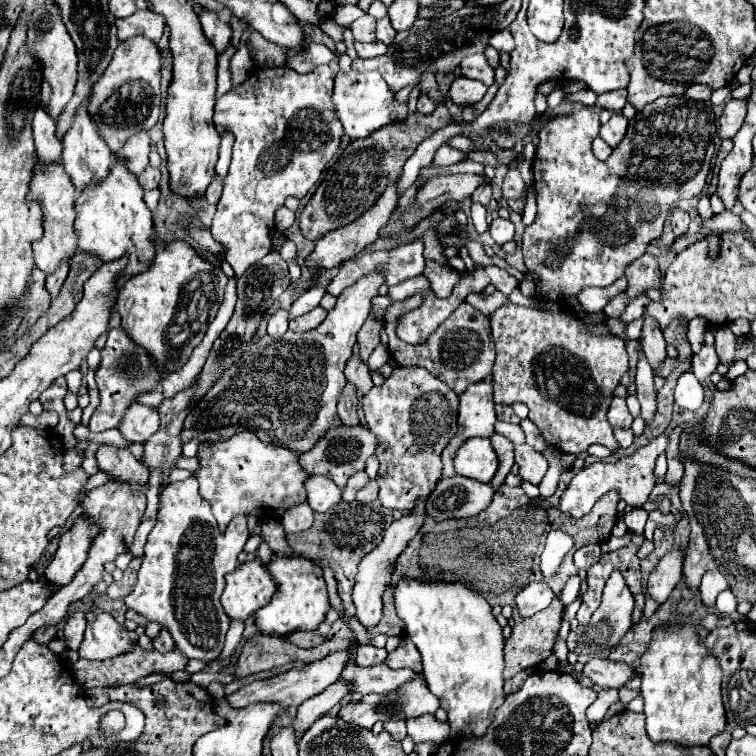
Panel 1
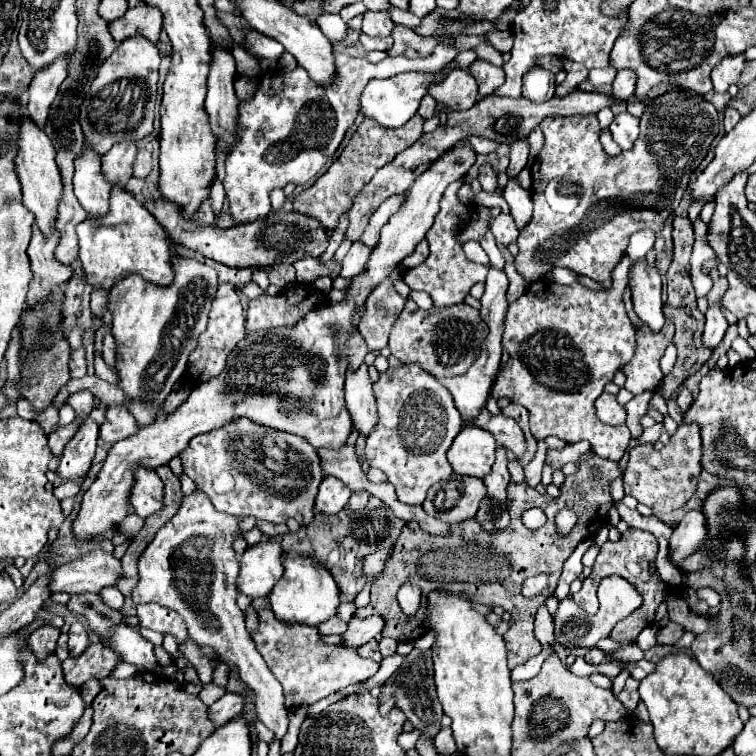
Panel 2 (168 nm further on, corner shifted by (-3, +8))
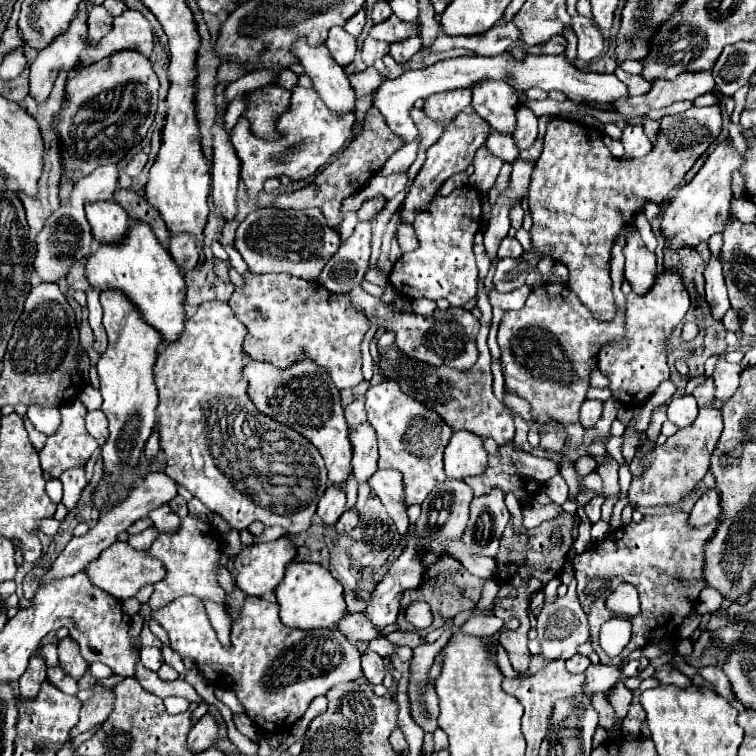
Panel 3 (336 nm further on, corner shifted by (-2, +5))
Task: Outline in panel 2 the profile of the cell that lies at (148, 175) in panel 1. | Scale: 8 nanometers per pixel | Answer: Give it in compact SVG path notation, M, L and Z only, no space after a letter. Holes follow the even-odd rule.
M139 150L139 156L135 160L135 178L147 178L151 172L151 152L149 150Z

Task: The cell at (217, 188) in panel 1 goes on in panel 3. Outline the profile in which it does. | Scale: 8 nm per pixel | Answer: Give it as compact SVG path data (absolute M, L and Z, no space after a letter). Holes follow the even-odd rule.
M172 235L168 253L174 257L176 265L182 271L190 271L196 267L198 261L198 249L194 243L194 235Z

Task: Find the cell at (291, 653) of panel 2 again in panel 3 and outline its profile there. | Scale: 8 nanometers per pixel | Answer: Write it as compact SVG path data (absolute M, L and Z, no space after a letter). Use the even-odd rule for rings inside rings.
M194 595L174 599L152 617L168 631L172 649L188 655L206 681L220 681L234 689L250 721L264 733L288 731L308 709L310 701L330 687L354 681L360 675L360 653L336 629L288 629L278 617L278 605L262 597L246 597L238 617L232 619L230 649L224 649L210 625L204 605Z

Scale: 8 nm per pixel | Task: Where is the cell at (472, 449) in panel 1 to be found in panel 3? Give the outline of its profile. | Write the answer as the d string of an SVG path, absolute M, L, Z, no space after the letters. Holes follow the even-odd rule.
M454 431L446 449L444 449L444 471L450 479L466 479L472 475L480 475L486 469L488 453L482 447L482 439L478 435L472 435L470 431Z

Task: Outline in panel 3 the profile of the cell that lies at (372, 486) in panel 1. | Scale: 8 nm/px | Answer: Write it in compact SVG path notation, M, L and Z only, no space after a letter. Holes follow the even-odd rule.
M352 509L352 511L346 511L346 513L338 519L338 523L336 523L334 527L336 527L336 531L338 531L338 533L348 535L356 525L358 525L358 515L356 515L356 511Z

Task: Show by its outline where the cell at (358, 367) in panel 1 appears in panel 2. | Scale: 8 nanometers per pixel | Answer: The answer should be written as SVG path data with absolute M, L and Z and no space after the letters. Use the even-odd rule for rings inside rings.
M367 364L355 370L347 370L345 402L351 414L353 426L359 430L359 434L369 436L377 420L377 408L375 408L375 396L373 396L373 382L367 374Z

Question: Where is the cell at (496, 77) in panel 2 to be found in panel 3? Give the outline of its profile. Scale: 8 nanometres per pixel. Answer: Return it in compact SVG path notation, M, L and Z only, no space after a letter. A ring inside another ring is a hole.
M478 83L472 89L474 111L490 123L496 133L512 135L516 131L516 111L518 111L518 91L506 83Z

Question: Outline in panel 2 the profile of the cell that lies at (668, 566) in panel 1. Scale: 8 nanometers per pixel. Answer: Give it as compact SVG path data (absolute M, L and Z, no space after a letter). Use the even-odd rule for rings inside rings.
M691 510L685 514L685 518L679 522L679 526L671 534L667 558L675 566L679 566L685 558L689 558L699 548L703 540L705 540L703 514L699 510Z

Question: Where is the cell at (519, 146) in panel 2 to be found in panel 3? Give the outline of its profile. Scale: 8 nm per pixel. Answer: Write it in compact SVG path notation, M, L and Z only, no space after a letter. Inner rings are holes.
M520 103L520 109L518 109L518 129L512 135L516 145L518 145L518 149L528 149L534 143L534 139L538 135L536 121L538 119L536 119L534 111L526 103Z

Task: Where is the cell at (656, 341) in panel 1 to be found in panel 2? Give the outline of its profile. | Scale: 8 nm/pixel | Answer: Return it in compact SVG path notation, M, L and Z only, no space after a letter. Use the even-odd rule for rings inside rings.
M643 260L631 266L631 292L637 316L651 328L651 332L661 332L665 326L665 316L661 312L661 278L657 268L649 268Z

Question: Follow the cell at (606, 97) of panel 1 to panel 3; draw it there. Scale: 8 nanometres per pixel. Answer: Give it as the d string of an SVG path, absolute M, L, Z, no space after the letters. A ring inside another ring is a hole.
M620 67L614 71L614 75L618 79L622 79L622 83L626 83L630 95L644 95L644 93L648 93L652 89L652 83L648 79L644 79L642 75L630 75L630 73L622 71Z

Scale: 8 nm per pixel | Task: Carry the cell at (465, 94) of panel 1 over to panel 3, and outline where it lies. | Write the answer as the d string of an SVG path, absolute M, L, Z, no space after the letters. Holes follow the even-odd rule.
M470 89L446 91L442 95L432 95L430 99L424 99L422 111L432 121L440 121L442 125L446 125L460 111L466 111L470 107L470 101L472 101L472 91Z

